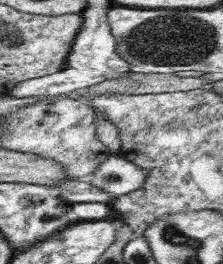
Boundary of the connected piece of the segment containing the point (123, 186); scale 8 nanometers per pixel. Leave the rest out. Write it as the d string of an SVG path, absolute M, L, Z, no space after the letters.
M111 155L97 166L86 181L89 185L118 197L143 188L148 174L140 165L118 155Z

